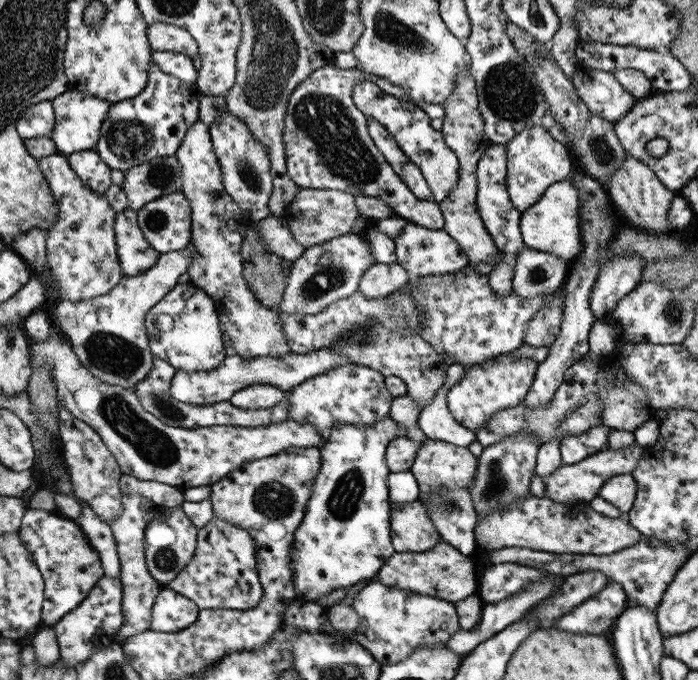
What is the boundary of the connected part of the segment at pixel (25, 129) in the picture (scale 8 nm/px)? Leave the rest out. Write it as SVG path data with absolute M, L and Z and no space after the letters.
M46 100L28 108L17 122L17 132L24 139L50 137L54 126L56 126L56 113L52 101Z

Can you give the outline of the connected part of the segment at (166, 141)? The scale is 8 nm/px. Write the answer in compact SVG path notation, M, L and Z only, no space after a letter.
M155 64L149 68L148 86L134 99L112 103L95 152L110 169L128 171L160 156L174 156L188 128L199 119L202 94L193 85L162 72Z

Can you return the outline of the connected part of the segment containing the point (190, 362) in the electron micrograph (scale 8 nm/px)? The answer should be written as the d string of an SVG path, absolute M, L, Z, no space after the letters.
M192 282L178 283L154 312L148 312L145 324L149 336L154 336L154 358L160 357L176 370L212 372L225 363L228 352L216 301Z

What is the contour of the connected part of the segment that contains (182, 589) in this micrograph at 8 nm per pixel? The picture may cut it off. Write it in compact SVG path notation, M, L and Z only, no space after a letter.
M213 519L198 529L197 554L174 581L163 586L192 600L199 610L248 611L255 608L264 597L258 579L257 550L253 538L228 520Z

